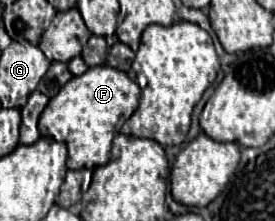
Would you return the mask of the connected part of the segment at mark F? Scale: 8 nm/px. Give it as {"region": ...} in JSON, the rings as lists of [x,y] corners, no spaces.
{"region":[[[109,65],[89,67],[83,75],[67,81],[61,91],[51,97],[39,117],[39,133],[63,141],[69,149],[69,169],[95,169],[109,161],[111,141],[121,125],[133,115],[141,99],[141,89],[123,71]]]}

